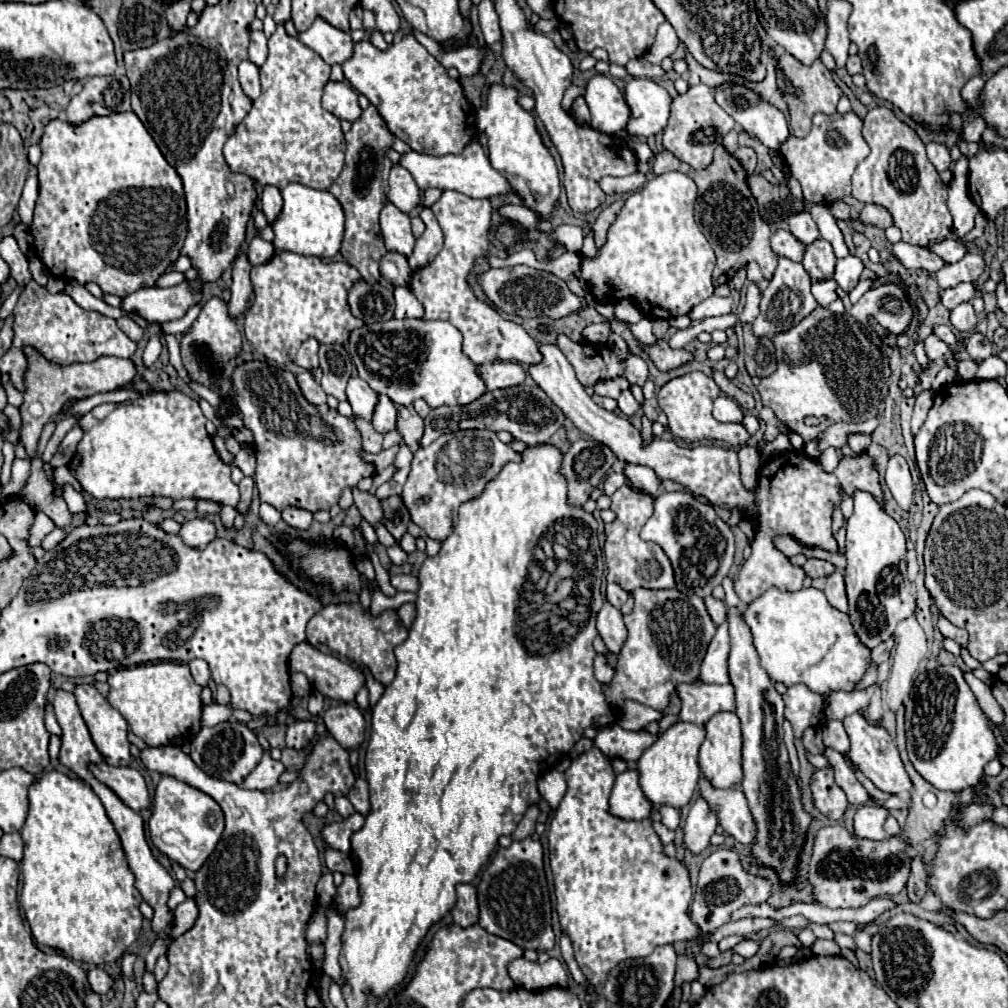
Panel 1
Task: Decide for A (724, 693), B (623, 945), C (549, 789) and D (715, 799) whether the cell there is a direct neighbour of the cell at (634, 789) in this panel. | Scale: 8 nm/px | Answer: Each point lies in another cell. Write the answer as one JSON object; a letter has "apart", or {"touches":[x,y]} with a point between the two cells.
{"A":"apart","B":{"touches":[615,814]},"C":"apart","D":"apart"}

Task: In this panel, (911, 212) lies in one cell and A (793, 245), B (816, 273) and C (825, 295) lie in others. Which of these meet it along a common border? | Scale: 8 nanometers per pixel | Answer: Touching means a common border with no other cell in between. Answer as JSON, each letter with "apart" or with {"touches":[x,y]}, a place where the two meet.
{"A":"apart","B":"apart","C":"apart"}

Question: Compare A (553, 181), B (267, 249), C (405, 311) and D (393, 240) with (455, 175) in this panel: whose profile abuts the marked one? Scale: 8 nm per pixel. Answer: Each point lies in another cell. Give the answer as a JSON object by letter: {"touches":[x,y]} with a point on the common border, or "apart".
{"A":{"touches":[497,170]},"B":"apart","C":"apart","D":"apart"}

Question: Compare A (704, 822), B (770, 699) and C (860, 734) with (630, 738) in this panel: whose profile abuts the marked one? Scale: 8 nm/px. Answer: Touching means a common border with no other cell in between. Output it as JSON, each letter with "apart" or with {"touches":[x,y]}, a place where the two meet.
{"A":"apart","B":"apart","C":"apart"}

